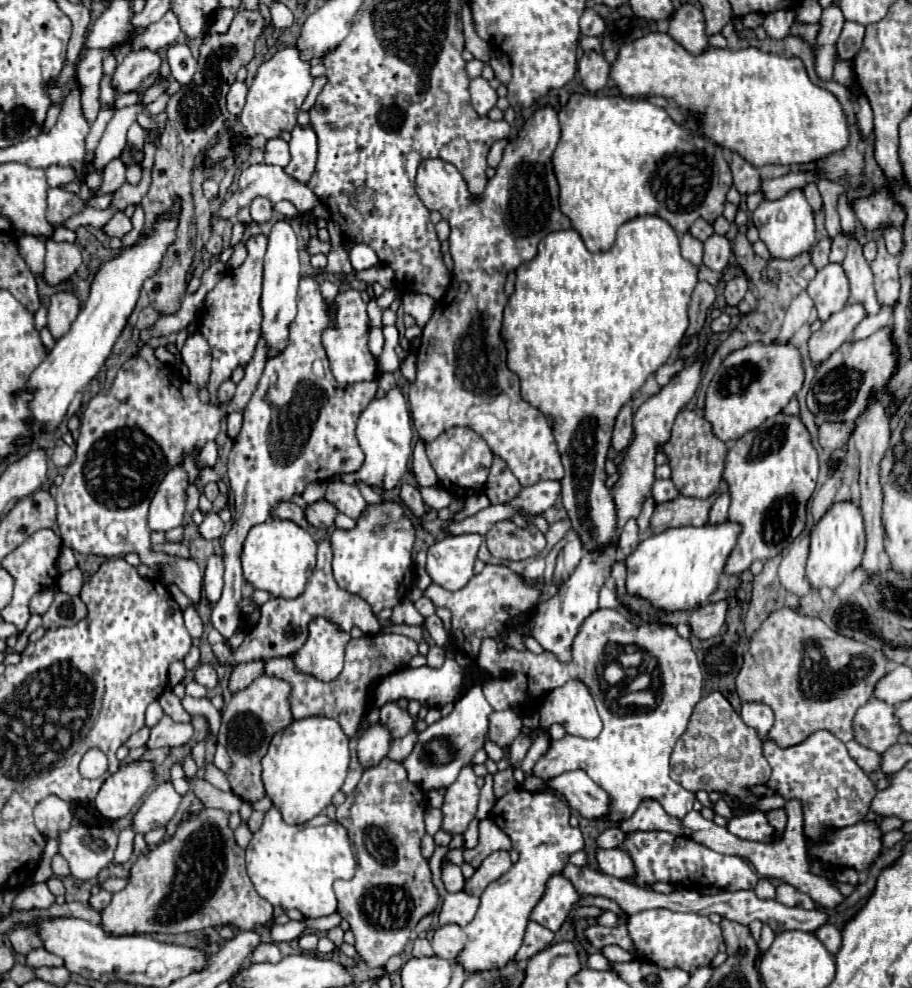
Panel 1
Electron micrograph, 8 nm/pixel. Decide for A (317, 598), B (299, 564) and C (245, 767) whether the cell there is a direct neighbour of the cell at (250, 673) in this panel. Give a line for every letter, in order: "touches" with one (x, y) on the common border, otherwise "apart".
A: touches (249, 661)
B: apart
C: touches (248, 685)

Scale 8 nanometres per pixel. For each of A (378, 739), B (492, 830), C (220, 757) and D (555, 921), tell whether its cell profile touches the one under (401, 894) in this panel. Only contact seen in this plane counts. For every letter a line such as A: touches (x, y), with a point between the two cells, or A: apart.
A: touches (376, 763)
B: apart
C: apart
D: apart

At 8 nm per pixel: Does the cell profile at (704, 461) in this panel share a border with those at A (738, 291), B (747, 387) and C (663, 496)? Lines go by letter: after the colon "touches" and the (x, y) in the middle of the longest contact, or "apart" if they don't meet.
A: apart
B: touches (712, 429)
C: touches (675, 486)

